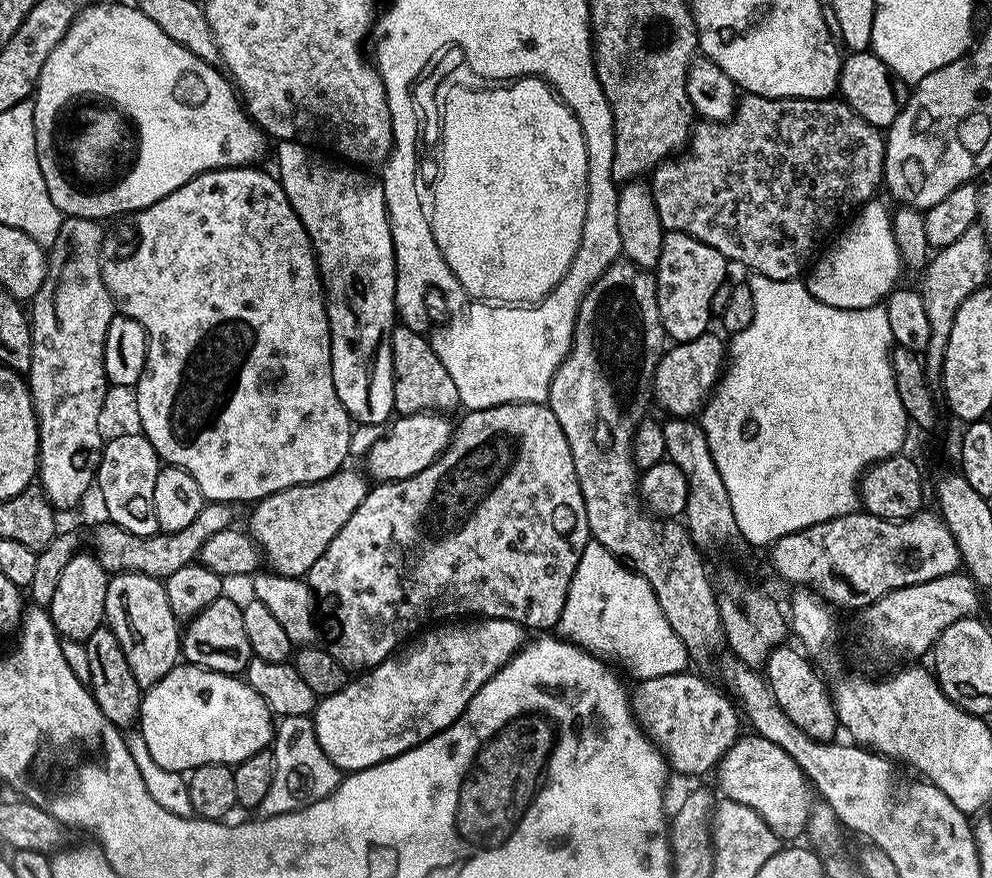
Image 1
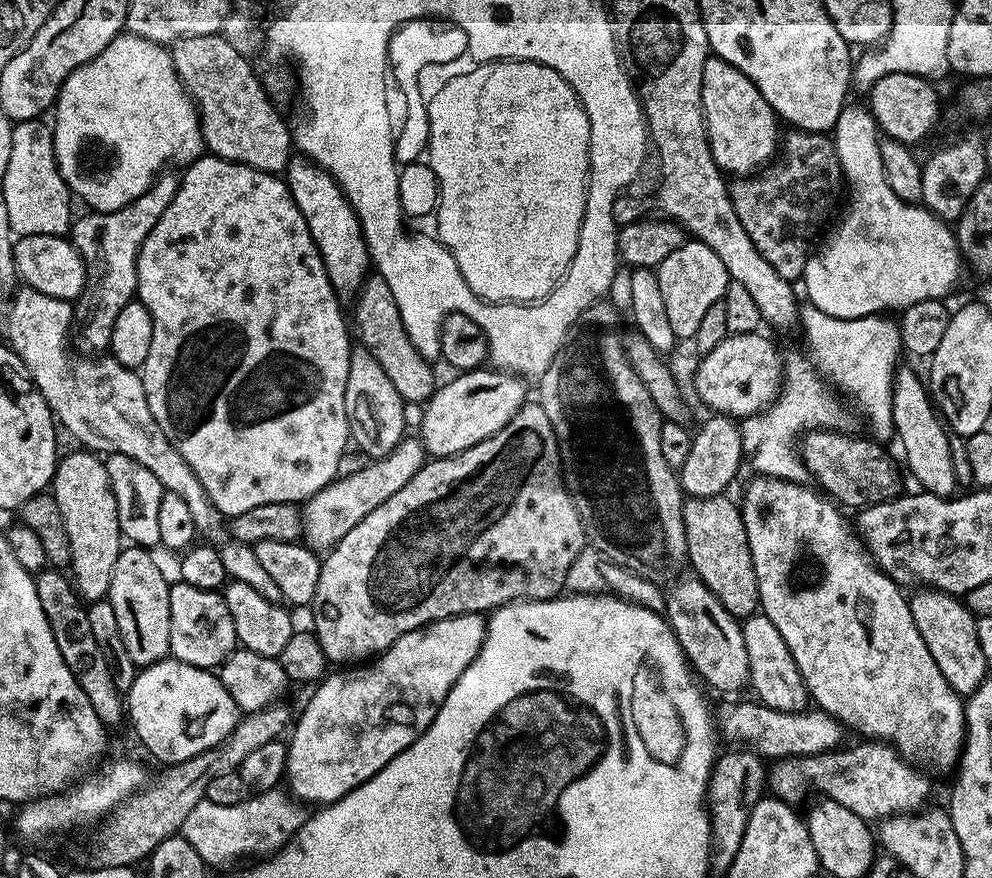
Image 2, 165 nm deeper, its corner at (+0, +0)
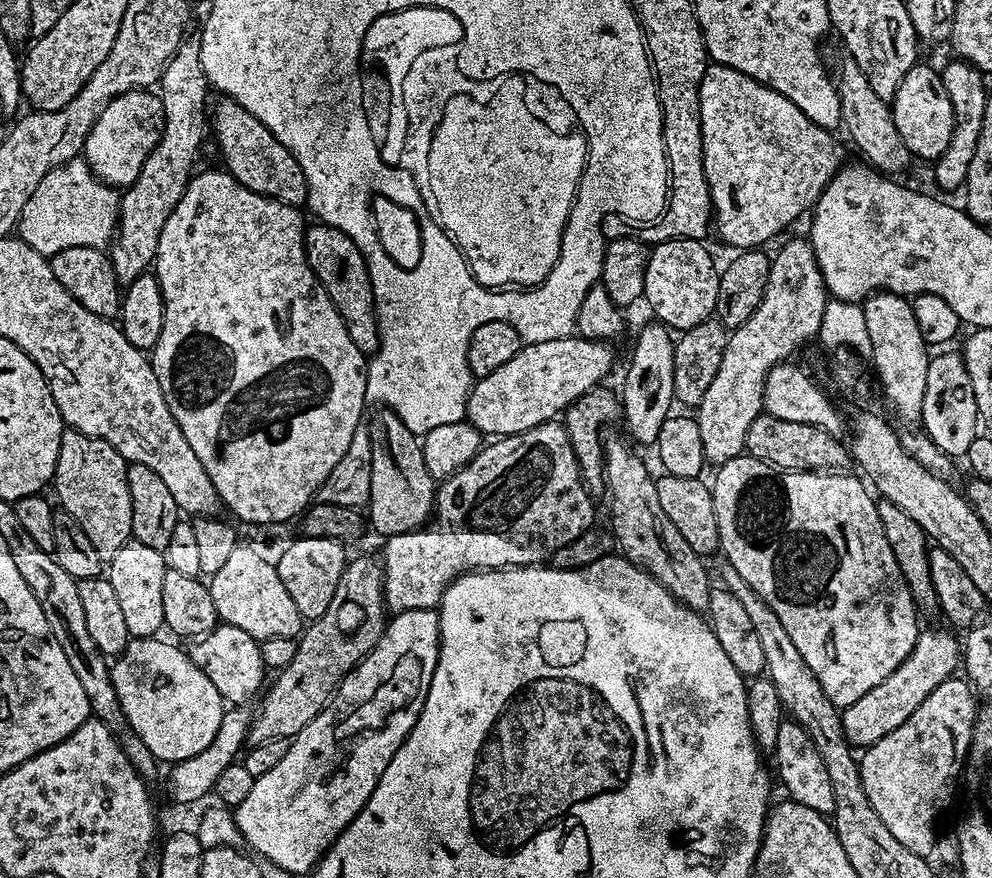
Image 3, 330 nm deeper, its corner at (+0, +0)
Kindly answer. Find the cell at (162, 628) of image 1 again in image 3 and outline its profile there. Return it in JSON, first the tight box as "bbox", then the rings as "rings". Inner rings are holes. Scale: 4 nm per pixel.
{"bbox":[106,538,168,638],"rings":[[[135,538],[128,540],[118,554],[106,564],[106,578],[110,586],[114,586],[114,595],[118,598],[120,609],[126,621],[126,630],[132,638],[152,638],[156,631],[164,628],[164,615],[162,614],[162,578],[166,578],[168,566],[164,563],[164,553],[154,546],[146,546]]]}

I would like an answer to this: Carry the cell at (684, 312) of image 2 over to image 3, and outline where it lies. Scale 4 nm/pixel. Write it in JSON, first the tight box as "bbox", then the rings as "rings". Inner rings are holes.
{"bbox":[643,240,720,329],"rings":[[[662,240],[649,251],[643,299],[648,300],[649,306],[652,307],[652,312],[656,315],[653,317],[669,329],[693,328],[709,319],[716,311],[720,274],[718,264],[712,261],[706,245],[707,243],[699,240]]]}

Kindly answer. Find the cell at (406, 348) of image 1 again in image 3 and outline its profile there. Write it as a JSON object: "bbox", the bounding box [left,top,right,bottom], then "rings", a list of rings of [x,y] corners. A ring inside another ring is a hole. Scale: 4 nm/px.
{"bbox":[304,222,380,354],"rings":[[[312,222],[305,227],[304,243],[308,250],[308,265],[318,282],[330,294],[330,302],[338,310],[342,322],[346,326],[346,334],[358,350],[365,354],[375,353],[380,347],[380,331],[376,329],[376,303],[372,293],[372,283],[363,254],[342,234],[342,230],[334,230],[334,226]]]}

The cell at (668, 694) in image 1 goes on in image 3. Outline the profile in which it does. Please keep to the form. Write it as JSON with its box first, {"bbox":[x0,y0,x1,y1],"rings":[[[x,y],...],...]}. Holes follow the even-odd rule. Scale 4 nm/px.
{"bbox":[840,631,962,750],"rings":[[[921,631],[916,637],[916,645],[910,654],[905,656],[904,661],[874,690],[867,694],[862,694],[858,702],[854,702],[849,708],[843,709],[840,713],[840,722],[844,727],[844,737],[848,740],[853,749],[863,750],[869,748],[871,744],[877,744],[890,730],[898,730],[918,706],[944,680],[957,671],[958,665],[962,660],[962,644],[959,639],[955,640],[948,632],[924,632]]]}

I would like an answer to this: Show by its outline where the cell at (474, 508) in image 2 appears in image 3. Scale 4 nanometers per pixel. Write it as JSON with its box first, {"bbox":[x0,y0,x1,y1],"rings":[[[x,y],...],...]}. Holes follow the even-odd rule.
{"bbox":[382,423,596,614],"rings":[[[563,423],[539,424],[525,432],[496,438],[485,443],[481,447],[480,453],[466,466],[462,466],[462,470],[458,470],[450,478],[439,481],[436,490],[434,515],[427,526],[416,528],[412,532],[403,532],[397,536],[389,536],[383,541],[382,567],[384,570],[384,602],[387,611],[395,614],[406,610],[435,609],[440,601],[444,599],[444,591],[466,572],[478,572],[493,568],[534,568],[551,561],[553,554],[562,550],[562,546],[566,546],[566,542],[574,542],[574,538],[578,538],[578,534],[582,534],[586,529],[593,527],[595,520],[592,519],[596,516],[596,508],[592,505],[592,500],[588,495],[590,495],[589,489],[580,478],[580,469],[576,466],[576,455]]]}

